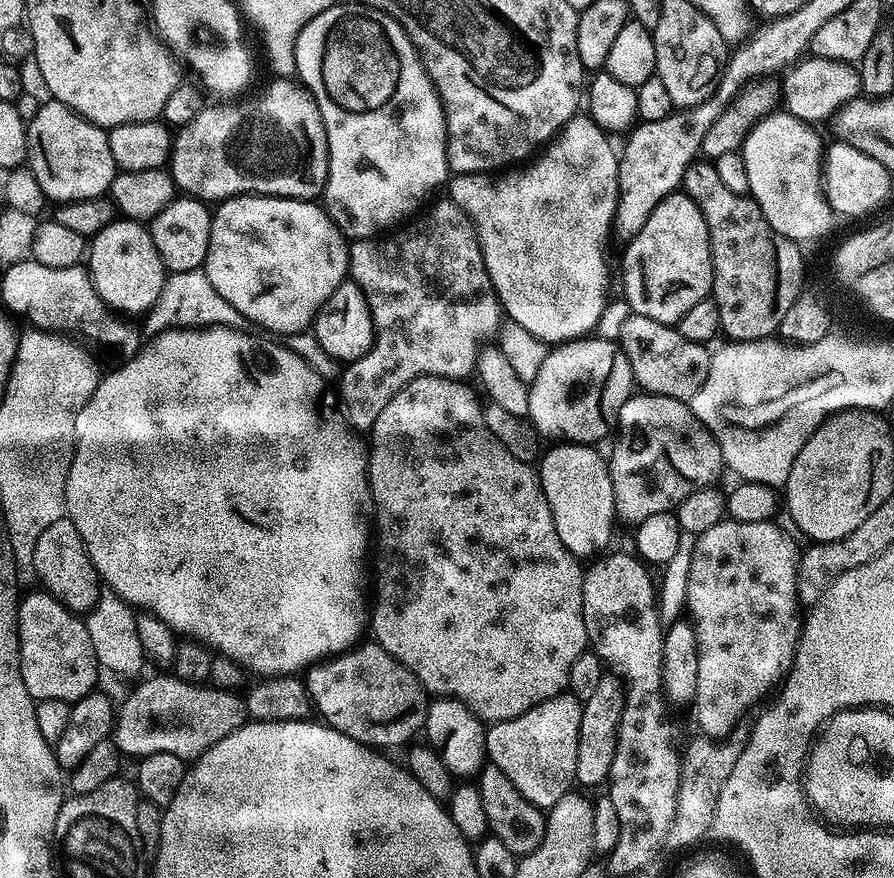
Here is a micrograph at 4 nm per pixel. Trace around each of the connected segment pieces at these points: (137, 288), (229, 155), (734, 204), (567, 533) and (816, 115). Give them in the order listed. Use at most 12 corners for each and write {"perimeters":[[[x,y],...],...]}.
{"perimeters":[[[114,218],[86,248],[104,305],[137,317],[166,269],[151,231]],[[273,81],[249,124],[205,106],[170,179],[205,202],[315,201],[328,143],[316,99]],[[713,163],[684,172],[711,238],[712,268],[772,260],[756,200],[734,194]],[[593,445],[541,455],[558,538],[577,559],[603,553],[618,513]],[[809,55],[782,76],[783,111],[813,126],[860,95],[851,64]]]}

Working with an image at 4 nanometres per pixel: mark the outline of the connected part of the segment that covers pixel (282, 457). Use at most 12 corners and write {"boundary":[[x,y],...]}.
{"boundary":[[170,328],[76,415],[107,591],[261,677],[366,628],[368,452]]}

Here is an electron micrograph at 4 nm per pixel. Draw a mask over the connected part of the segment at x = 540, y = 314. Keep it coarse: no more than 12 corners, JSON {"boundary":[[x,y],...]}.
{"boundary":[[590,115],[461,172],[503,315],[549,346],[608,304],[618,152]]}

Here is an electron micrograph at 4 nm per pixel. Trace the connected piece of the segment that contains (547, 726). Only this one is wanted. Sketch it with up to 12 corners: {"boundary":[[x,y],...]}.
{"boundary":[[565,690],[486,731],[535,808],[573,787],[584,705]]}

